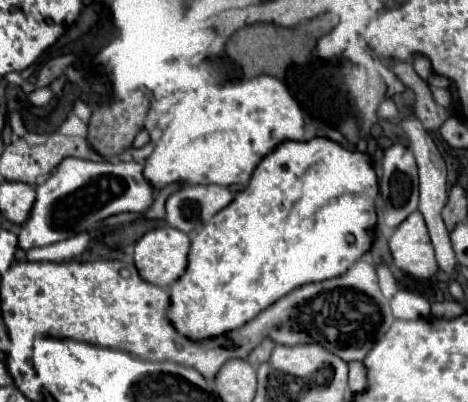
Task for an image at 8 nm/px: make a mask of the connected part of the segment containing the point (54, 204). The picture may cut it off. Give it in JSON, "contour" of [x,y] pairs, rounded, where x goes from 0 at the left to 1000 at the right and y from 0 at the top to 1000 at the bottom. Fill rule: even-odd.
{"contour":[[[135,393],[105,443],[79,463],[79,493],[66,532],[41,567],[41,612],[49,622],[100,612],[173,582],[233,537],[259,527],[310,527],[323,512],[323,478],[323,463],[306,443],[306,418],[293,403],[241,408],[233,398],[194,403]]]}

